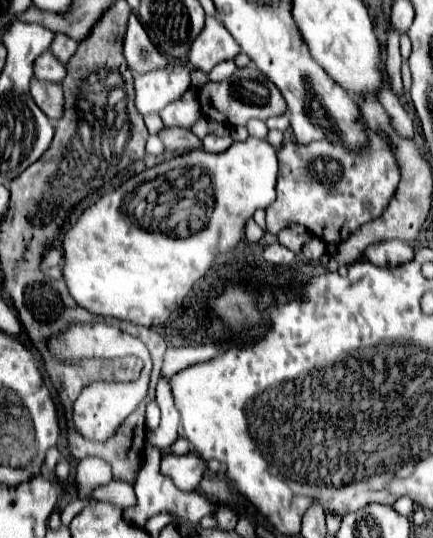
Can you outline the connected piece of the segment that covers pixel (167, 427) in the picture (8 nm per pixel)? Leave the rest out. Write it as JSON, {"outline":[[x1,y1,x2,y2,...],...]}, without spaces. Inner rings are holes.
{"outline":[[166,379,158,381,156,403,158,403,160,411,162,411,162,419,160,419,158,429,148,431,146,443,148,445,158,445,162,451,168,451,174,445,174,441,178,439,178,433,180,433,180,415,176,411,174,399,170,399,170,385,168,385]]}

